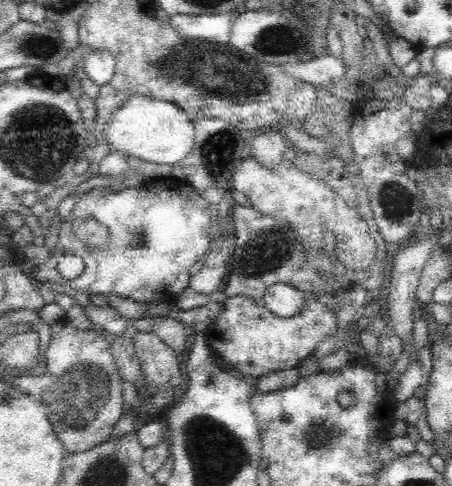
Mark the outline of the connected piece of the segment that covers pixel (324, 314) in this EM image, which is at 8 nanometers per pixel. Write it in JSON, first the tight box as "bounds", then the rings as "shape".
{"bounds":[204,295,337,381],"shape":[[[237,295],[224,300],[218,316],[204,332],[211,354],[222,365],[241,371],[251,381],[273,372],[299,368],[302,361],[313,356],[318,343],[337,330],[336,313],[316,296],[300,313],[284,318],[268,314],[247,296]]]}

